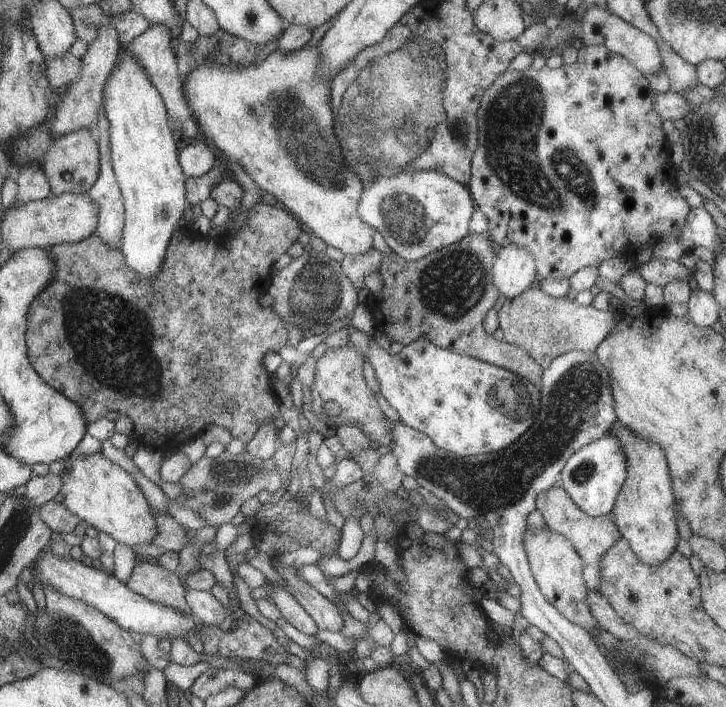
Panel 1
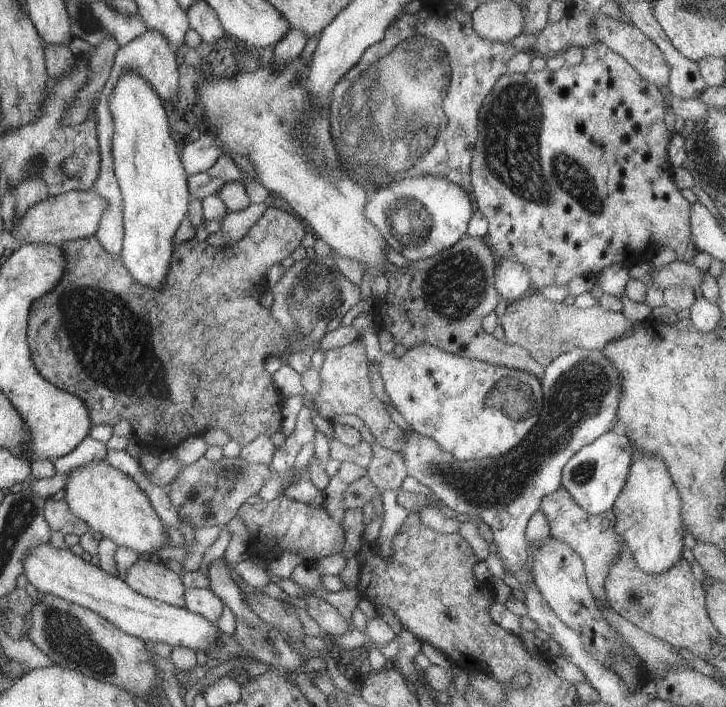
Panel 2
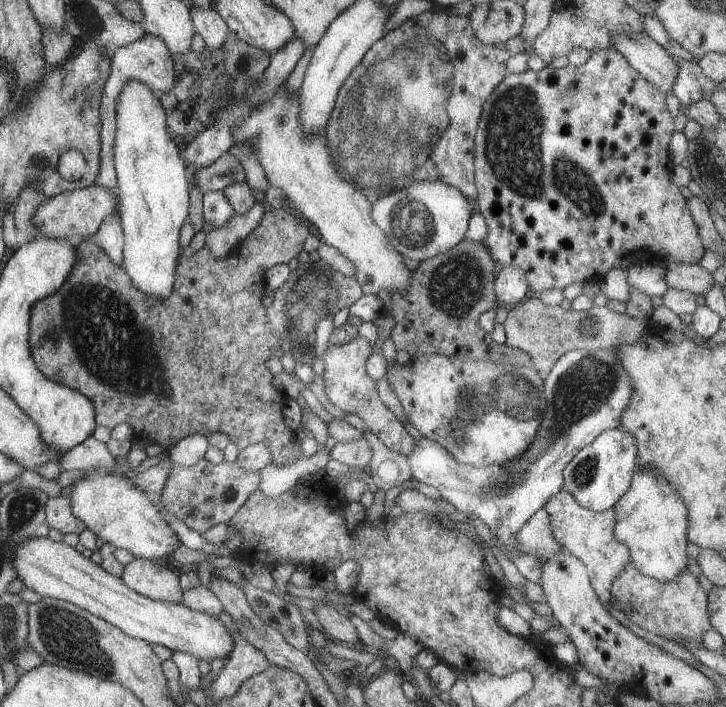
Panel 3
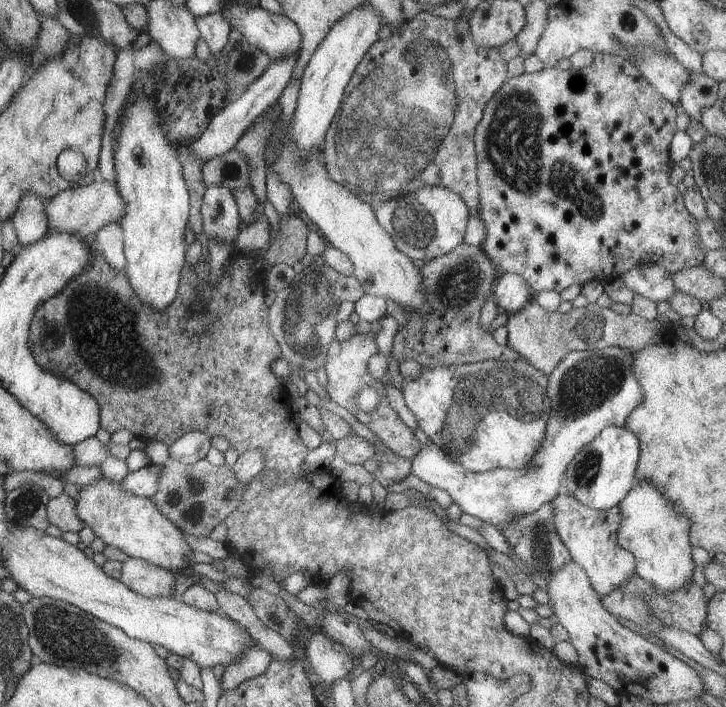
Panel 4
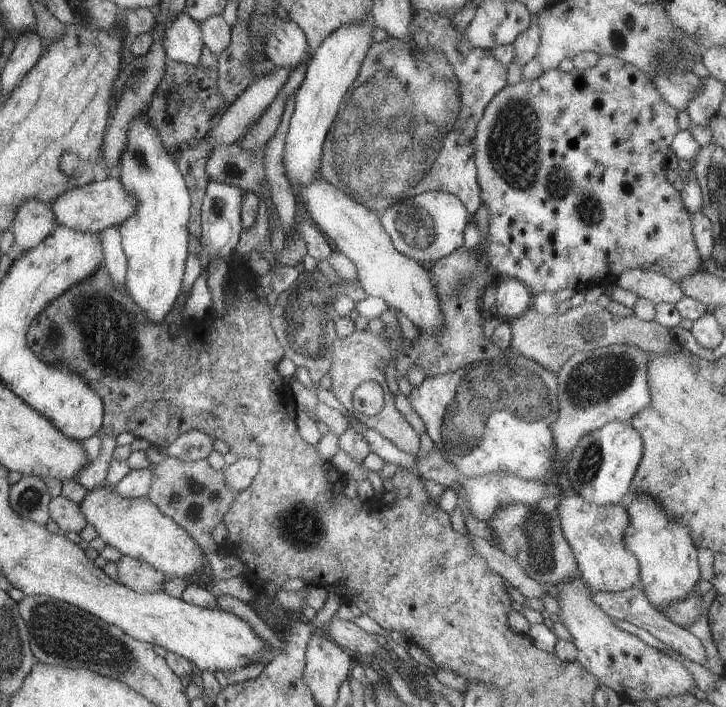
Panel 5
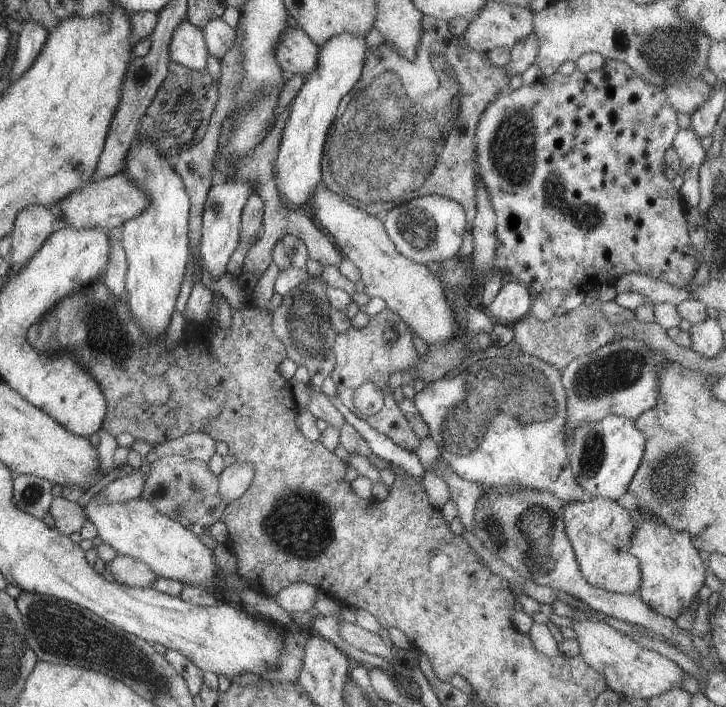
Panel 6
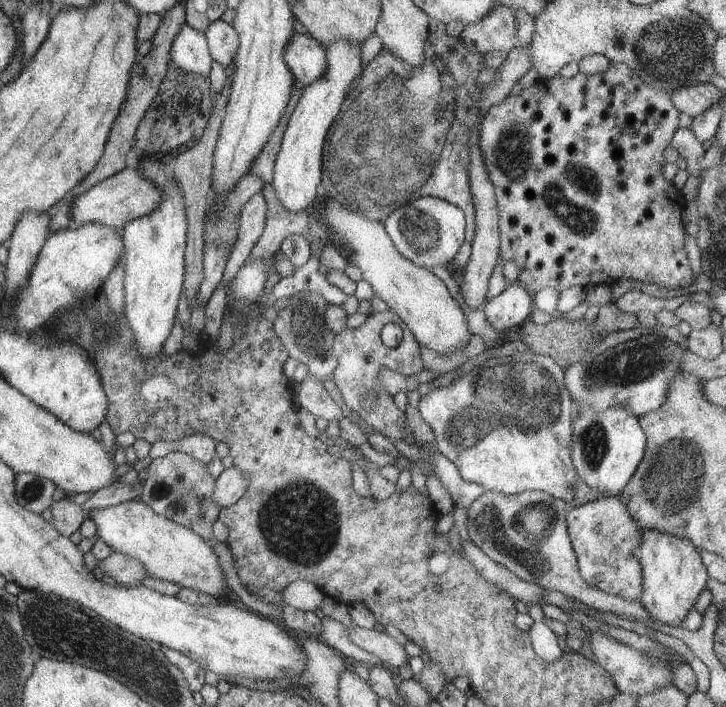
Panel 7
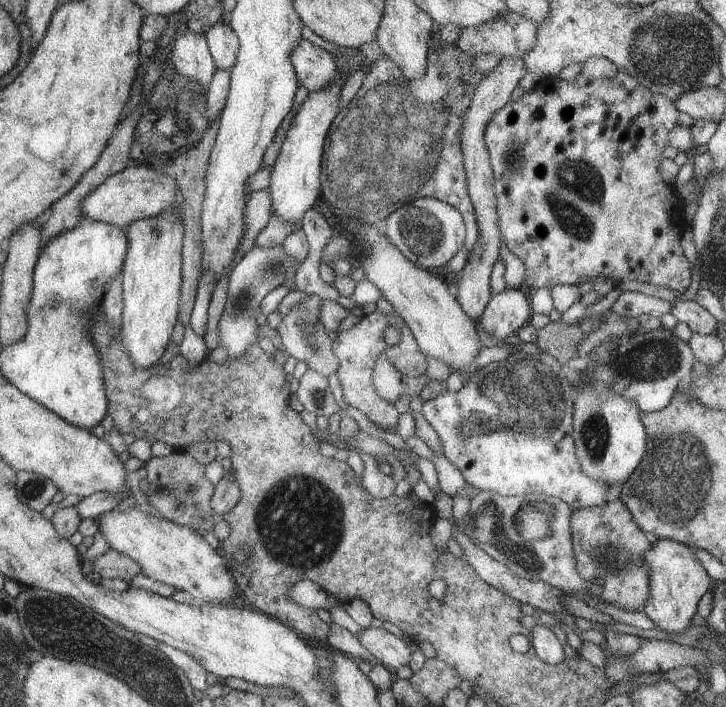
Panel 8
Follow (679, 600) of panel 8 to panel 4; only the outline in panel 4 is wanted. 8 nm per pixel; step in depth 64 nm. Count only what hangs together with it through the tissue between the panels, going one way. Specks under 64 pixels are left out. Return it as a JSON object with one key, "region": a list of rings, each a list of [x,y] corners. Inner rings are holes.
{"region":[[[635,480],[627,495],[616,506],[622,517],[616,535],[617,543],[634,557],[635,574],[645,580],[659,595],[673,593],[688,584],[695,567],[688,536],[690,523],[682,515],[675,513],[670,503],[648,481]]]}

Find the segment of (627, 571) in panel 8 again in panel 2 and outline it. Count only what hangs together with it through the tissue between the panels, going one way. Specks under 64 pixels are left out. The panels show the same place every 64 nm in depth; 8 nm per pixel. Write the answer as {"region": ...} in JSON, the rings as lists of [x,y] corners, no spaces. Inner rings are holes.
{"region":[[[561,486],[555,492],[545,494],[541,498],[541,504],[539,504],[538,509],[541,514],[545,515],[545,520],[549,525],[550,536],[565,542],[583,561],[589,592],[601,606],[608,606],[603,584],[607,574],[609,574],[609,564],[617,558],[617,554],[619,554],[619,550],[624,544],[621,536],[615,532],[613,511],[606,510],[598,515],[587,514]]]}

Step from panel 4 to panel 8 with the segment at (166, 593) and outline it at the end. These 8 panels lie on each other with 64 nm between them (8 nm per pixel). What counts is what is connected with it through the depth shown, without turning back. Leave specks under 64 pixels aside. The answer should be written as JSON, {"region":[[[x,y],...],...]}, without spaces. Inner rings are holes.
{"region":[[[109,548],[103,556],[98,556],[92,562],[92,572],[99,574],[101,579],[123,580],[128,586],[129,580],[142,572],[137,562],[133,562],[131,558],[112,548]]]}

